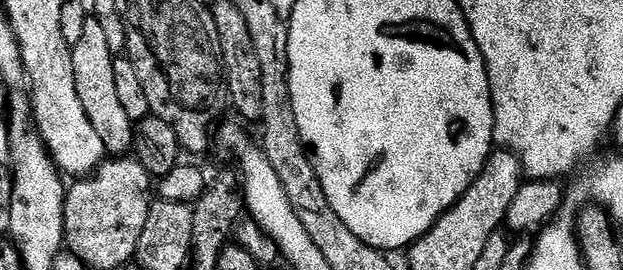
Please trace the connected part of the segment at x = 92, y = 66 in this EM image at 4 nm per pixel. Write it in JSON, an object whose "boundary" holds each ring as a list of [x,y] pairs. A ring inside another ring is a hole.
{"boundary":[[[90,17],[83,28],[81,40],[71,49],[71,65],[75,69],[75,93],[79,93],[79,102],[83,105],[83,113],[91,121],[95,133],[99,133],[99,141],[103,141],[106,152],[113,157],[125,157],[133,149],[133,129],[135,124],[119,102],[115,89],[115,52],[107,42],[103,25]]]}

